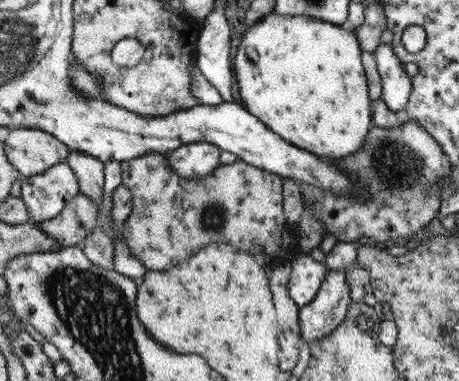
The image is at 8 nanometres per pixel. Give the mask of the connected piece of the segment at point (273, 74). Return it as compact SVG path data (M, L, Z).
M269 14L262 17L258 22L254 23L243 33L240 44L236 50L234 58L234 69L236 79L239 86L239 93L242 104L259 118L259 120L270 130L274 131L278 136L287 140L290 144L296 145L298 148L310 151L321 158L346 158L346 156L360 152L360 148L364 146L366 134L372 128L372 101L368 95L367 76L361 60L362 48L359 44L357 34L347 25L330 24L312 16L278 16L278 14Z

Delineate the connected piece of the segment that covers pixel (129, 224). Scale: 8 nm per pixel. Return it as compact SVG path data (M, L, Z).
M148 153L121 162L122 186L132 192L133 209L122 224L122 232L130 254L145 264L148 271L168 270L182 262L200 248L214 242L228 244L236 250L250 252L259 258L260 248L274 256L278 263L291 262L298 250L298 232L287 222L283 211L282 179L273 172L263 171L240 160L220 164L209 175L184 179L168 165L168 153Z

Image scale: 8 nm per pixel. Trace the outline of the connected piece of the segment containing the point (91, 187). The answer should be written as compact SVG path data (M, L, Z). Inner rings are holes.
M71 149L67 163L76 175L79 191L92 199L96 205L102 206L105 179L102 160Z

